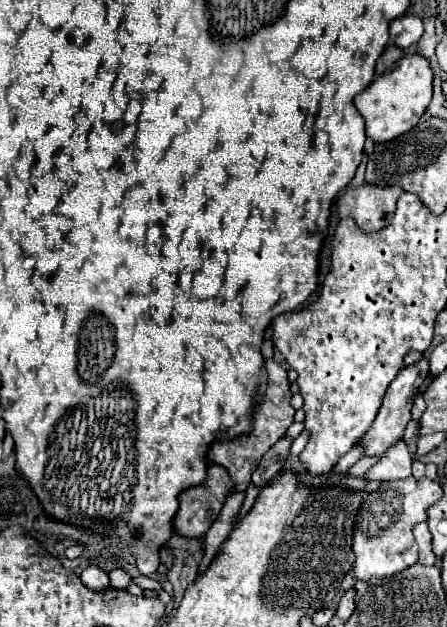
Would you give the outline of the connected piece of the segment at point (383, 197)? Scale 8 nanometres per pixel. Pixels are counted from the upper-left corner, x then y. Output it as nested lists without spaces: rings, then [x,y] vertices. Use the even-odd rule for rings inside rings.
[[[360,185],[356,189],[348,189],[336,207],[342,207],[342,215],[352,215],[356,225],[364,231],[378,231],[386,227],[396,211],[396,201],[404,193],[400,185],[392,187],[376,187],[376,185]]]

